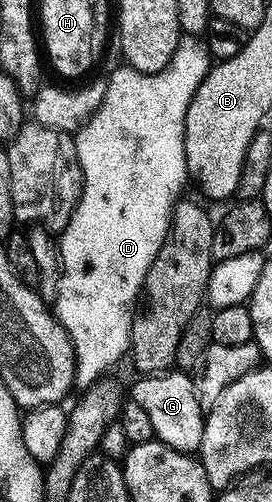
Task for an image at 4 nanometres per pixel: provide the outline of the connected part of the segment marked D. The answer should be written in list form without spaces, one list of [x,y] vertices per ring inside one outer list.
[[[198,36],[179,37],[178,47],[172,56],[172,60],[168,60],[168,64],[164,68],[160,68],[160,72],[145,74],[135,70],[129,64],[122,64],[119,70],[111,72],[110,78],[105,79],[106,91],[100,108],[96,108],[96,112],[86,121],[86,125],[76,131],[74,143],[82,169],[82,194],[78,197],[76,208],[72,212],[65,230],[60,235],[60,269],[62,275],[58,281],[58,298],[52,304],[52,310],[58,319],[58,323],[66,329],[66,335],[70,338],[70,344],[74,349],[74,381],[78,386],[82,385],[82,388],[89,388],[101,381],[102,378],[107,377],[113,371],[110,369],[122,357],[124,359],[127,357],[130,348],[130,328],[134,319],[136,303],[142,293],[146,273],[152,264],[152,260],[156,260],[156,256],[166,239],[166,233],[170,231],[170,215],[174,209],[174,203],[179,201],[181,195],[178,193],[181,192],[182,185],[188,182],[185,162],[185,117],[188,116],[189,104],[191,104],[193,96],[196,95],[196,90],[200,88],[201,82],[205,80],[205,76],[211,67],[210,51],[207,50],[205,41]]]

